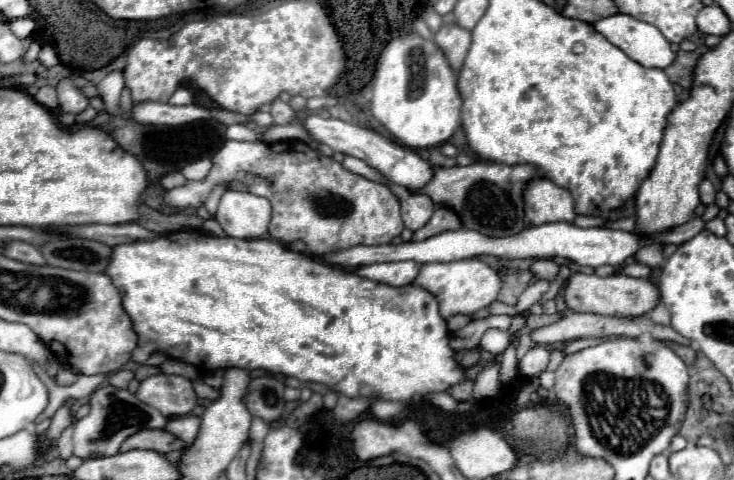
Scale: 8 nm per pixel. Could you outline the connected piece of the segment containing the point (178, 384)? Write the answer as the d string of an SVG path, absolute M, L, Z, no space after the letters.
M153 375L141 381L137 399L159 409L165 417L183 417L197 405L197 395L189 379L179 375Z

